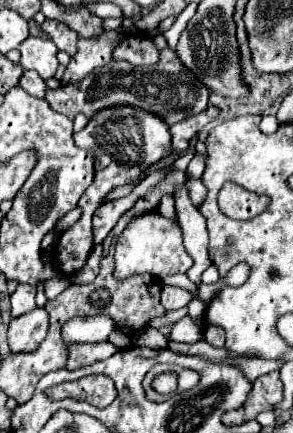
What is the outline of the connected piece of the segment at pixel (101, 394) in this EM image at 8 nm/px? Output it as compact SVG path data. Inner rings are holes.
M87 376L69 384L59 384L53 386L45 392L53 400L63 400L63 398L73 398L73 400L85 400L97 408L107 408L115 400L115 386L113 382L103 376Z

